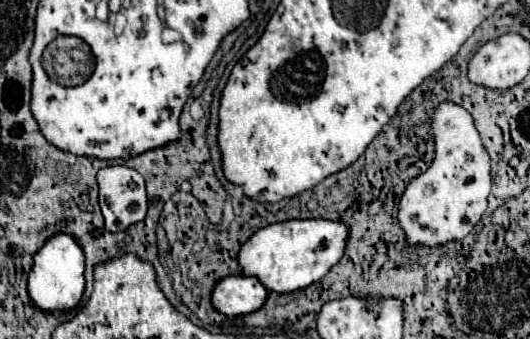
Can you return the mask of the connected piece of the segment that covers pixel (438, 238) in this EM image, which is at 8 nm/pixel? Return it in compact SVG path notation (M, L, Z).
M450 101L440 103L430 117L430 135L434 139L436 157L426 173L412 179L400 201L400 225L410 243L442 245L452 239L466 237L480 221L488 205L492 185L490 157L482 143L476 143L469 112Z

